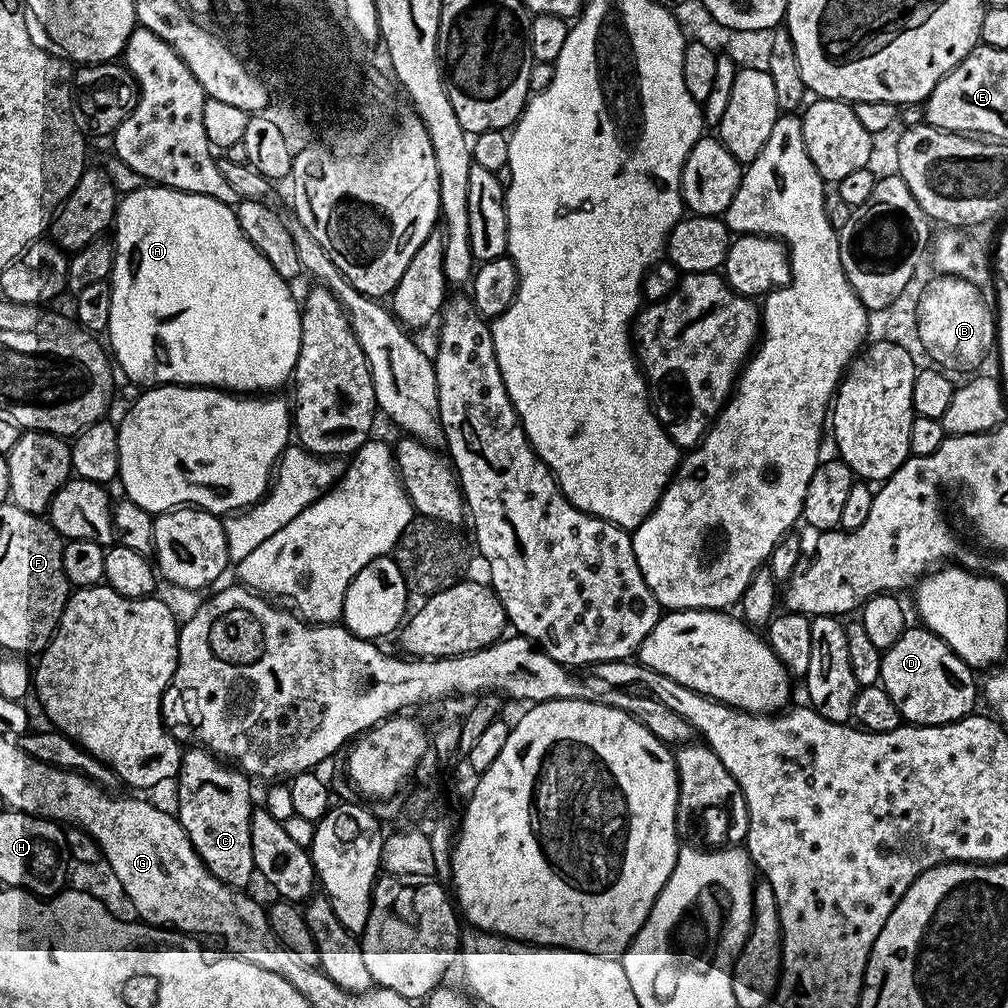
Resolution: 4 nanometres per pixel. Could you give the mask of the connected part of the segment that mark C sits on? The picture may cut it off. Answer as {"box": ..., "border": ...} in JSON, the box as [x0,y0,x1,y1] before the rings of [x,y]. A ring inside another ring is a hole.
{"box":[176,746,256,889],"border":[[[203,746],[195,747],[189,752],[187,749],[180,757],[180,785],[176,788],[180,799],[178,819],[210,874],[232,888],[247,889],[256,872],[250,840],[253,781],[215,752]]]}

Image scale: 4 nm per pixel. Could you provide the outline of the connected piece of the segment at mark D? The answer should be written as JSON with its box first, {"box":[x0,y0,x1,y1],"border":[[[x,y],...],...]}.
{"box":[880,626,978,726],"border":[[[908,626],[901,637],[893,645],[882,652],[882,670],[880,671],[880,684],[886,694],[893,699],[894,706],[900,711],[901,717],[909,724],[917,726],[922,724],[953,724],[964,716],[973,715],[978,700],[978,676],[974,669],[938,634],[934,634],[923,626]]]}

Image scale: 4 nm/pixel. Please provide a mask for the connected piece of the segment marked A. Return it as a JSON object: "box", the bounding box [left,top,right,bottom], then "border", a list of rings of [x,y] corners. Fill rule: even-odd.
{"box":[106,186,300,394],"border":[[[142,186],[127,193],[117,203],[114,221],[114,266],[110,283],[112,301],[110,302],[110,322],[106,333],[111,355],[115,363],[140,386],[159,386],[162,384],[186,384],[198,388],[219,388],[233,394],[272,394],[294,376],[298,350],[300,349],[300,313],[298,300],[292,297],[289,281],[280,277],[278,270],[266,262],[264,255],[246,238],[236,217],[236,209],[231,204],[223,204],[209,196],[179,192],[163,186]]]}

